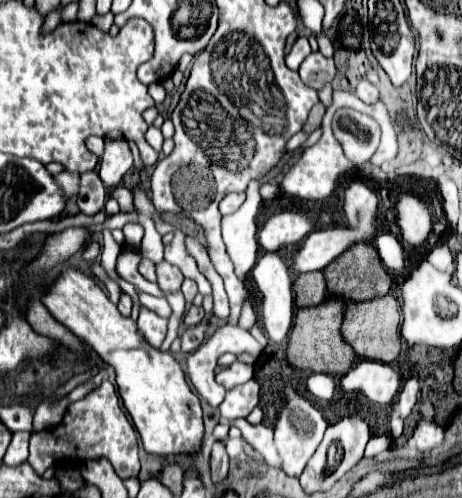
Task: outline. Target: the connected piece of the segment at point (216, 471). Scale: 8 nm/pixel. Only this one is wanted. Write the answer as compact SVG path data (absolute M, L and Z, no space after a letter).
M216 440L212 446L210 466L212 466L212 480L214 482L220 482L228 474L228 454L226 454L226 446L222 444L222 440Z

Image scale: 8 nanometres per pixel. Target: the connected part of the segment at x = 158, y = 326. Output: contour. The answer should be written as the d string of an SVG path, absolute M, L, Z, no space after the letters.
M148 308L140 310L140 318L138 318L138 330L142 332L142 336L146 338L146 342L154 348L158 348L164 338L166 338L166 330L168 330L168 320L160 318L158 314L150 312Z

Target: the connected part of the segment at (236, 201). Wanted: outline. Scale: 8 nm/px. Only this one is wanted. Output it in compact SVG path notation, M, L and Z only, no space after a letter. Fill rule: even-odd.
M228 194L228 196L224 196L224 200L220 202L220 212L222 212L222 216L236 212L236 210L242 206L244 198L246 198L246 194Z

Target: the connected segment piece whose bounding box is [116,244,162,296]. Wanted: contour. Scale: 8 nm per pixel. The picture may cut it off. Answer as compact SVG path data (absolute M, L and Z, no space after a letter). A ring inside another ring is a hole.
M124 244L124 246L122 246L122 254L118 256L118 264L116 264L118 274L120 274L124 280L132 282L140 292L146 292L146 294L152 294L152 296L162 296L162 290L158 290L156 284L148 282L146 278L142 278L142 276L138 274L136 266L138 266L140 258L142 258L142 256L140 256L140 250L138 250L136 246Z

